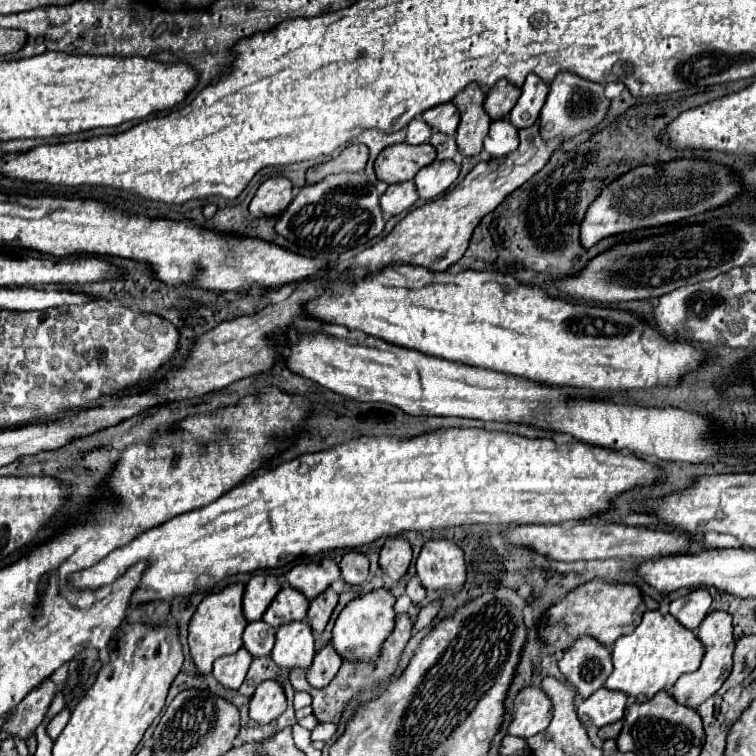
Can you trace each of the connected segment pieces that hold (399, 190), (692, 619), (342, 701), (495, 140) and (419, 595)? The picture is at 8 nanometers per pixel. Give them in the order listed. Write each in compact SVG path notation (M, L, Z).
M408 180L408 182L388 186L388 190L380 196L380 208L384 214L394 216L408 210L416 200L418 200L416 186L412 180Z
M706 588L694 590L688 596L682 596L674 602L670 602L670 614L688 630L696 630L700 622L706 618L710 612L712 596Z
M398 614L396 616L396 628L394 632L390 634L390 638L386 640L384 648L382 648L382 654L380 654L380 660L376 662L376 666L372 668L372 664L366 664L366 662L342 662L338 674L334 676L334 680L326 686L326 688L312 688L308 682L306 682L306 670L292 670L290 672L290 682L294 686L294 690L304 690L308 692L314 702L312 702L312 708L314 708L314 716L318 718L318 722L332 722L332 724L338 724L340 718L342 718L342 710L344 706L356 698L360 692L366 692L366 690L376 690L380 688L384 682L388 682L398 666L398 660L400 660L400 654L406 646L406 642L410 640L412 636L412 620L406 616L406 614Z
M494 120L490 124L490 134L484 140L484 150L492 158L504 158L518 148L518 130L510 126L510 120Z
M412 578L410 582L408 582L408 586L406 586L406 594L410 596L410 600L412 600L412 604L422 604L422 600L426 598L426 590L420 586L420 582L418 582L418 578Z

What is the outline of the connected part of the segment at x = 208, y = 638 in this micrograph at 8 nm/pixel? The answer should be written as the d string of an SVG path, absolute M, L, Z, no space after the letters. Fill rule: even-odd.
M230 584L224 590L206 596L190 620L188 646L196 670L204 676L212 672L212 662L216 658L236 654L242 648L242 632L246 628L246 620L242 614L242 594L244 594L242 584Z

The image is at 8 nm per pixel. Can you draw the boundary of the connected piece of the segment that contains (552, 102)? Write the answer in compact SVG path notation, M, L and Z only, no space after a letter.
M562 72L550 84L550 94L540 112L540 120L538 120L540 136L544 142L554 138L562 138L564 142L568 142L574 136L596 128L608 116L608 110L610 110L610 100L604 96L602 84L588 82L570 72Z

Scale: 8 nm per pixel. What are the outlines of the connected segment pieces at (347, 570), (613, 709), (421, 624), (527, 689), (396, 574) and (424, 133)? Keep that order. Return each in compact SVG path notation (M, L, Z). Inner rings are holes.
M348 552L340 560L342 578L348 584L362 584L368 578L368 558L358 552Z
M600 688L588 700L578 704L578 718L584 724L594 724L598 728L612 724L624 718L626 708L626 694Z
M434 602L434 604L426 606L426 608L422 608L420 614L418 614L418 618L416 618L414 630L422 630L422 628L426 628L426 626L432 622L432 618L438 614L438 610L440 610L440 602Z
M524 686L514 698L514 716L508 734L530 738L548 728L552 718L552 704L548 696L534 686Z
M404 538L386 540L386 544L380 550L380 568L386 578L398 582L400 578L406 576L410 562L412 562L412 548L408 540Z
M414 118L406 126L406 142L412 144L412 146L418 146L418 144L428 142L430 136L432 136L432 128L424 120L420 120L420 118Z

